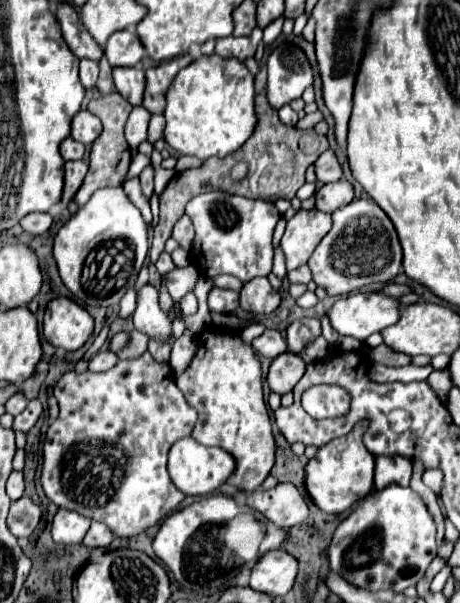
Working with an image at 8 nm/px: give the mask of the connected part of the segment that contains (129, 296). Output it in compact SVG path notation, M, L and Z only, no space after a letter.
M129 288L120 302L119 317L127 318L133 314L136 309L136 292Z

